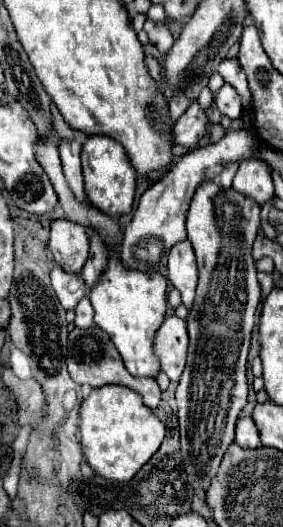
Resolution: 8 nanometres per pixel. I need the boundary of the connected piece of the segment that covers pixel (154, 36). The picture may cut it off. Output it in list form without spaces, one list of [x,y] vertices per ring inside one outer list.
[[[146,19],[144,31],[148,33],[150,43],[152,43],[160,53],[166,53],[166,51],[172,47],[172,41],[174,41],[174,39],[172,39],[170,27],[168,27],[166,23],[156,23],[156,21]]]

